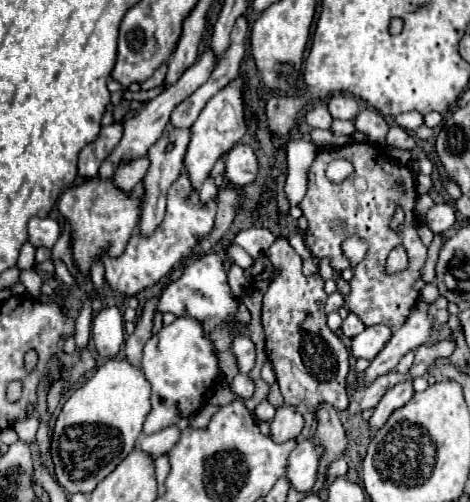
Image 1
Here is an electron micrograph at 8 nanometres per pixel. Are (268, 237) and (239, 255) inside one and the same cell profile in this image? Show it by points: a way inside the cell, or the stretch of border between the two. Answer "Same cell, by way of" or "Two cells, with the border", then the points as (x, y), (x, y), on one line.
Two cells, with the border (231, 242), (241, 247), (245, 246), (249, 254), (255, 260)

